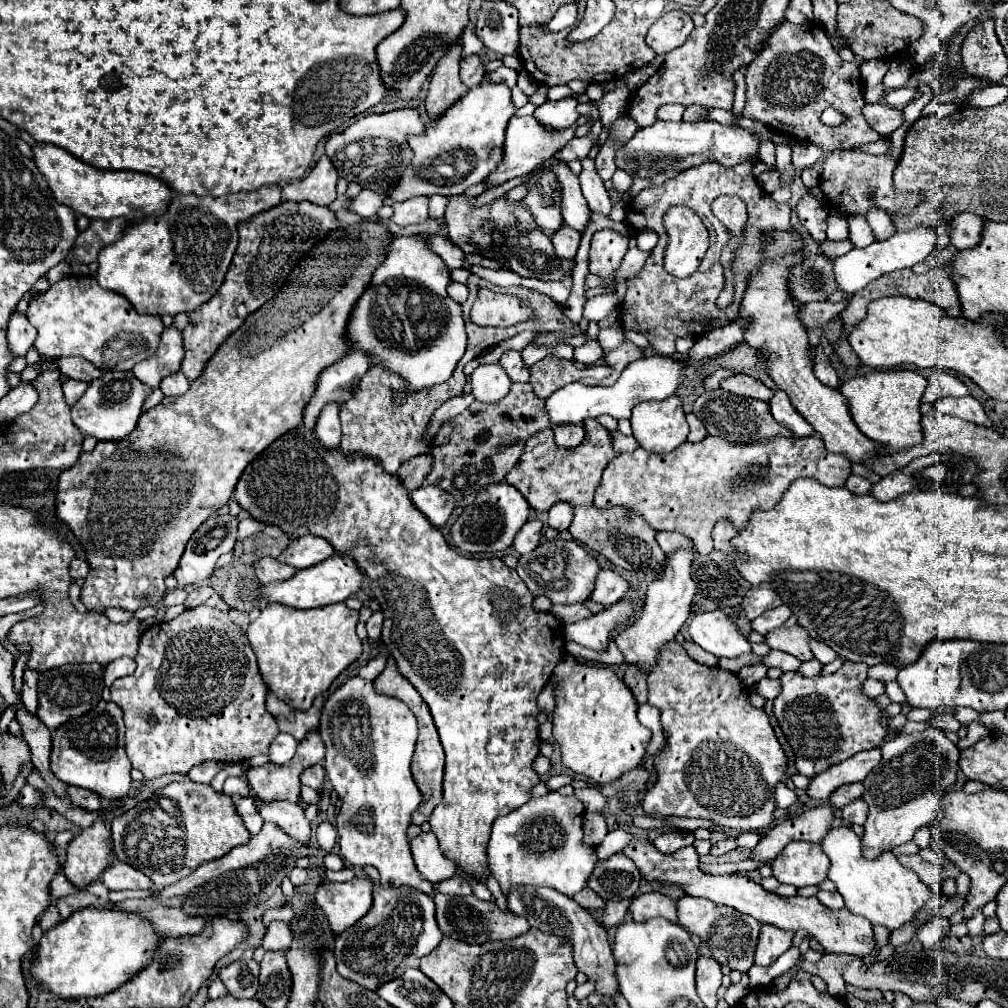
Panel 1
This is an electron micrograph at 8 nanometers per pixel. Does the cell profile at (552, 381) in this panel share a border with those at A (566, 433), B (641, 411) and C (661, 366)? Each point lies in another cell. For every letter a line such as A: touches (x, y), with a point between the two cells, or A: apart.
A: apart
B: apart
C: touches (561, 387)

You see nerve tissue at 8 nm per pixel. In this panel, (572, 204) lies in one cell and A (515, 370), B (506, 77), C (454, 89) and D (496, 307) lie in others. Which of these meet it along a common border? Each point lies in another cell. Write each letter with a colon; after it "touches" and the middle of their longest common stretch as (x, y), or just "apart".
A: apart
B: apart
C: apart
D: apart

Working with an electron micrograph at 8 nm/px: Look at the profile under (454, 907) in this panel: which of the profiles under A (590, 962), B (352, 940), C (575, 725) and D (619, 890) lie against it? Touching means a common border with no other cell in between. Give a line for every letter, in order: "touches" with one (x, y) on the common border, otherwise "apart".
A: touches (521, 915)
B: touches (435, 918)
C: apart
D: apart

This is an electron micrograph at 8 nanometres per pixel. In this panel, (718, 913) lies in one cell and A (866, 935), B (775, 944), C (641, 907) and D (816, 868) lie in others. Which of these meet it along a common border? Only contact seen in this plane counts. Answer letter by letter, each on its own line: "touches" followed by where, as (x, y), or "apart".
A: touches (725, 905)
B: touches (756, 943)
C: touches (676, 911)
D: apart

